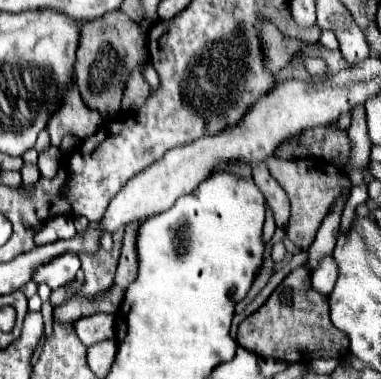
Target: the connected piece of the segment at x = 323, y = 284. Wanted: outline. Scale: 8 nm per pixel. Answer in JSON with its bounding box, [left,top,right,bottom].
[312,258,338,296]

